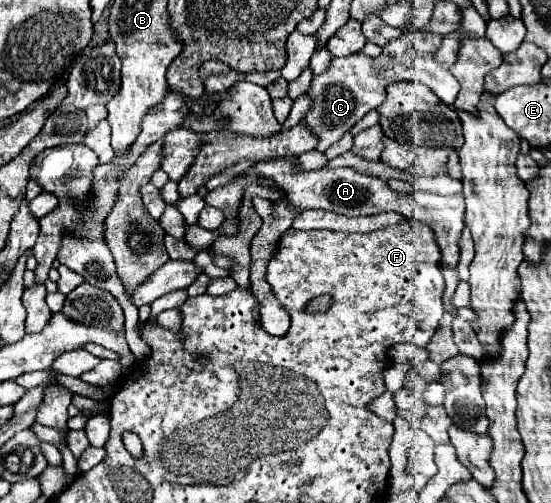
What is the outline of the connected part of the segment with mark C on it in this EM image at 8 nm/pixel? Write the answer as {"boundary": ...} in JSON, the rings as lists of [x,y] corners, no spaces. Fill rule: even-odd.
{"boundary":[[[409,31],[399,39],[389,41],[383,47],[379,57],[367,57],[355,53],[349,57],[333,57],[331,67],[323,75],[315,75],[311,89],[307,91],[313,97],[313,109],[305,115],[307,127],[319,137],[319,151],[325,151],[329,145],[339,141],[359,119],[363,119],[371,109],[381,105],[385,99],[385,87],[395,81],[417,81],[427,85],[443,103],[453,105],[459,93],[459,81],[451,77],[447,65],[443,65],[435,51],[441,45],[441,35],[425,31]]]}

